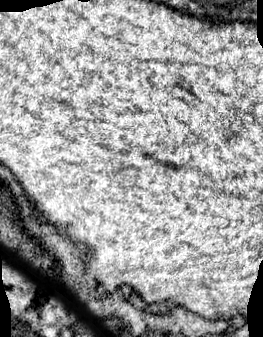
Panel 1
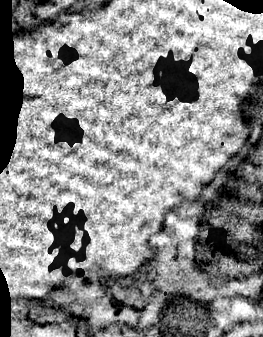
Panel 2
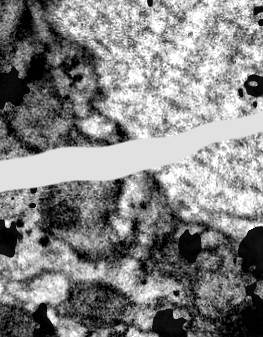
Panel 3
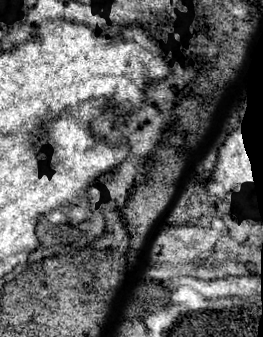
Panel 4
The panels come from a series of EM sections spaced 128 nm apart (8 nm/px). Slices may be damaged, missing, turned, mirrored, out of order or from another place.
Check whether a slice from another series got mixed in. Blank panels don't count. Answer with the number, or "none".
none

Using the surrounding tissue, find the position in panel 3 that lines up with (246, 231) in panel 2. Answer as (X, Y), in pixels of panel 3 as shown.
(40, 196)

